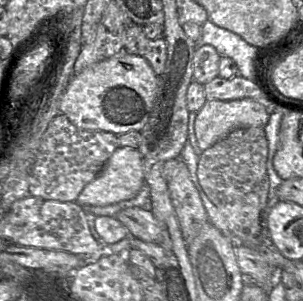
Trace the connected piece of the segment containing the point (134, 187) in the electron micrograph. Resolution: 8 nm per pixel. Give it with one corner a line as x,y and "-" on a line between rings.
118,147
98,175
78,195
80,206
107,206
134,198
145,184
144,170
138,150

